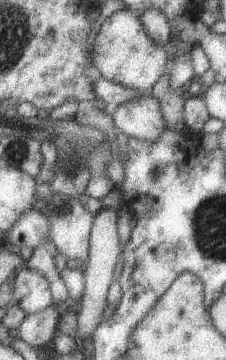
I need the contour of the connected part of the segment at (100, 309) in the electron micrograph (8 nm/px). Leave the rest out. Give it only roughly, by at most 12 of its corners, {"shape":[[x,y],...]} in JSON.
{"shape":[[100,208],[91,230],[79,337],[106,319],[123,242],[118,210]]}

